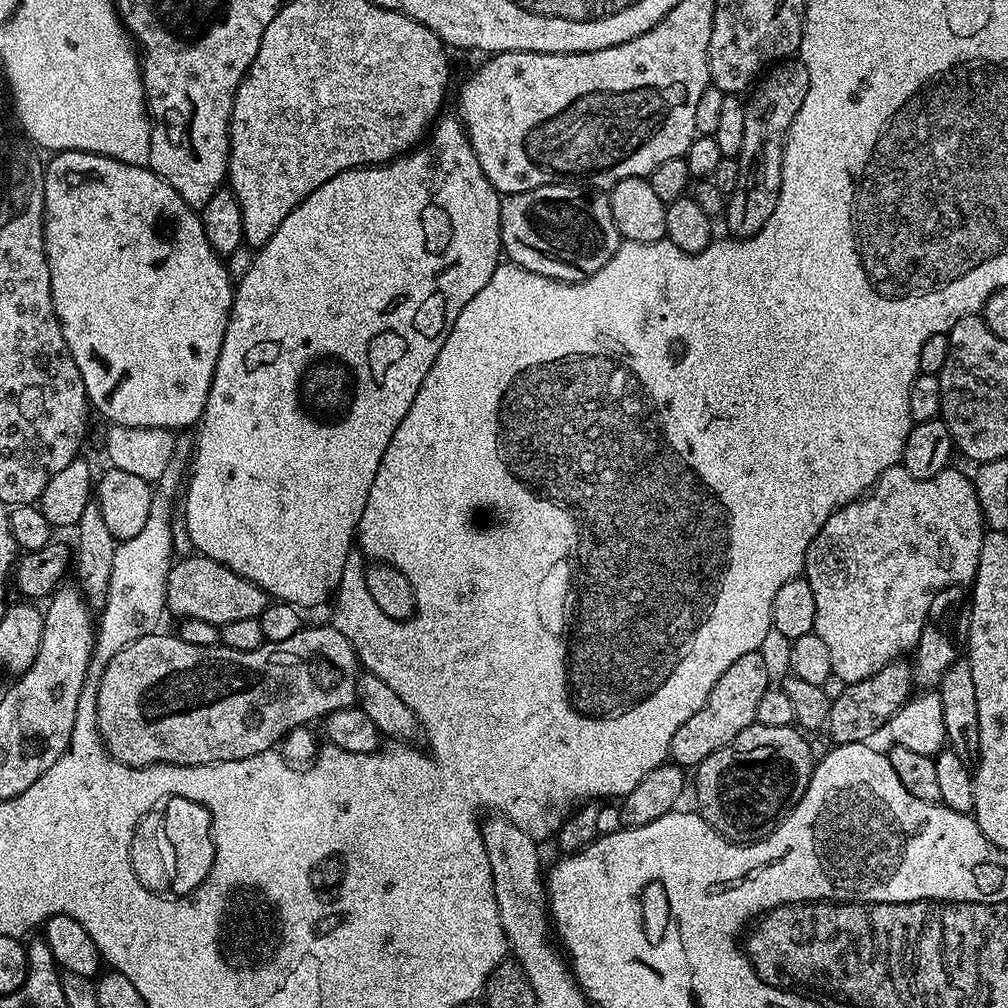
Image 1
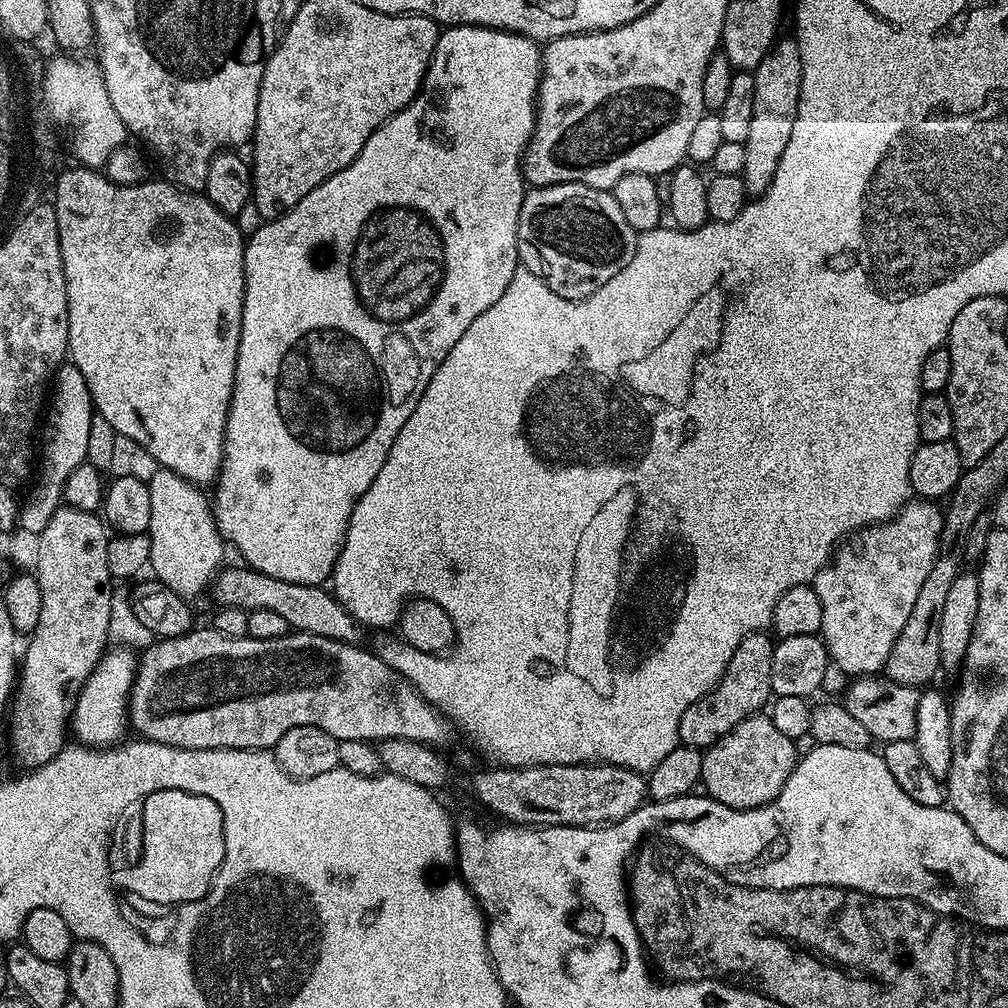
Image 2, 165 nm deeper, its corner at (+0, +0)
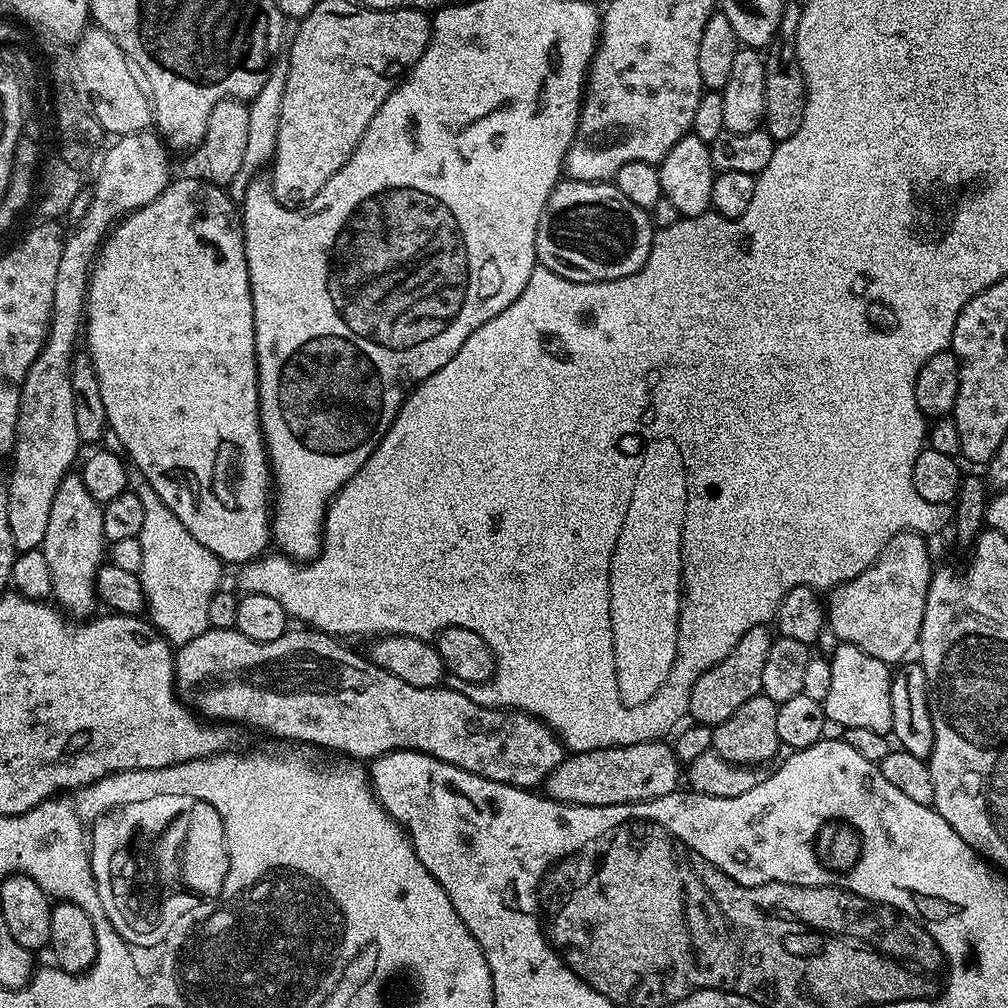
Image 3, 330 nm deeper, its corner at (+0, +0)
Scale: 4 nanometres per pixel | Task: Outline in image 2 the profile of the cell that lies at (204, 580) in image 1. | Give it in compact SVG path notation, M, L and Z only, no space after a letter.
M247 566L239 567L225 567L216 573L210 585L210 593L212 592L219 607L240 607L247 613L254 610L275 610L280 617L286 618L289 629L318 634L322 638L330 638L343 644L356 644L359 641L361 625L327 587L282 582L282 578L270 578L270 574L262 574Z

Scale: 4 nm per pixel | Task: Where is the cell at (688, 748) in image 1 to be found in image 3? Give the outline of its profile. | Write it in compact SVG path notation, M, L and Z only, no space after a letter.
M764 626L746 630L738 646L734 646L734 650L730 650L730 654L722 658L722 662L701 674L698 682L694 682L690 690L688 716L695 723L715 726L726 722L726 718L730 718L730 714L734 714L734 710L738 710L742 702L750 702L750 698L761 695L762 669L766 667L766 654L770 654L774 639L773 633L768 633L768 630Z

